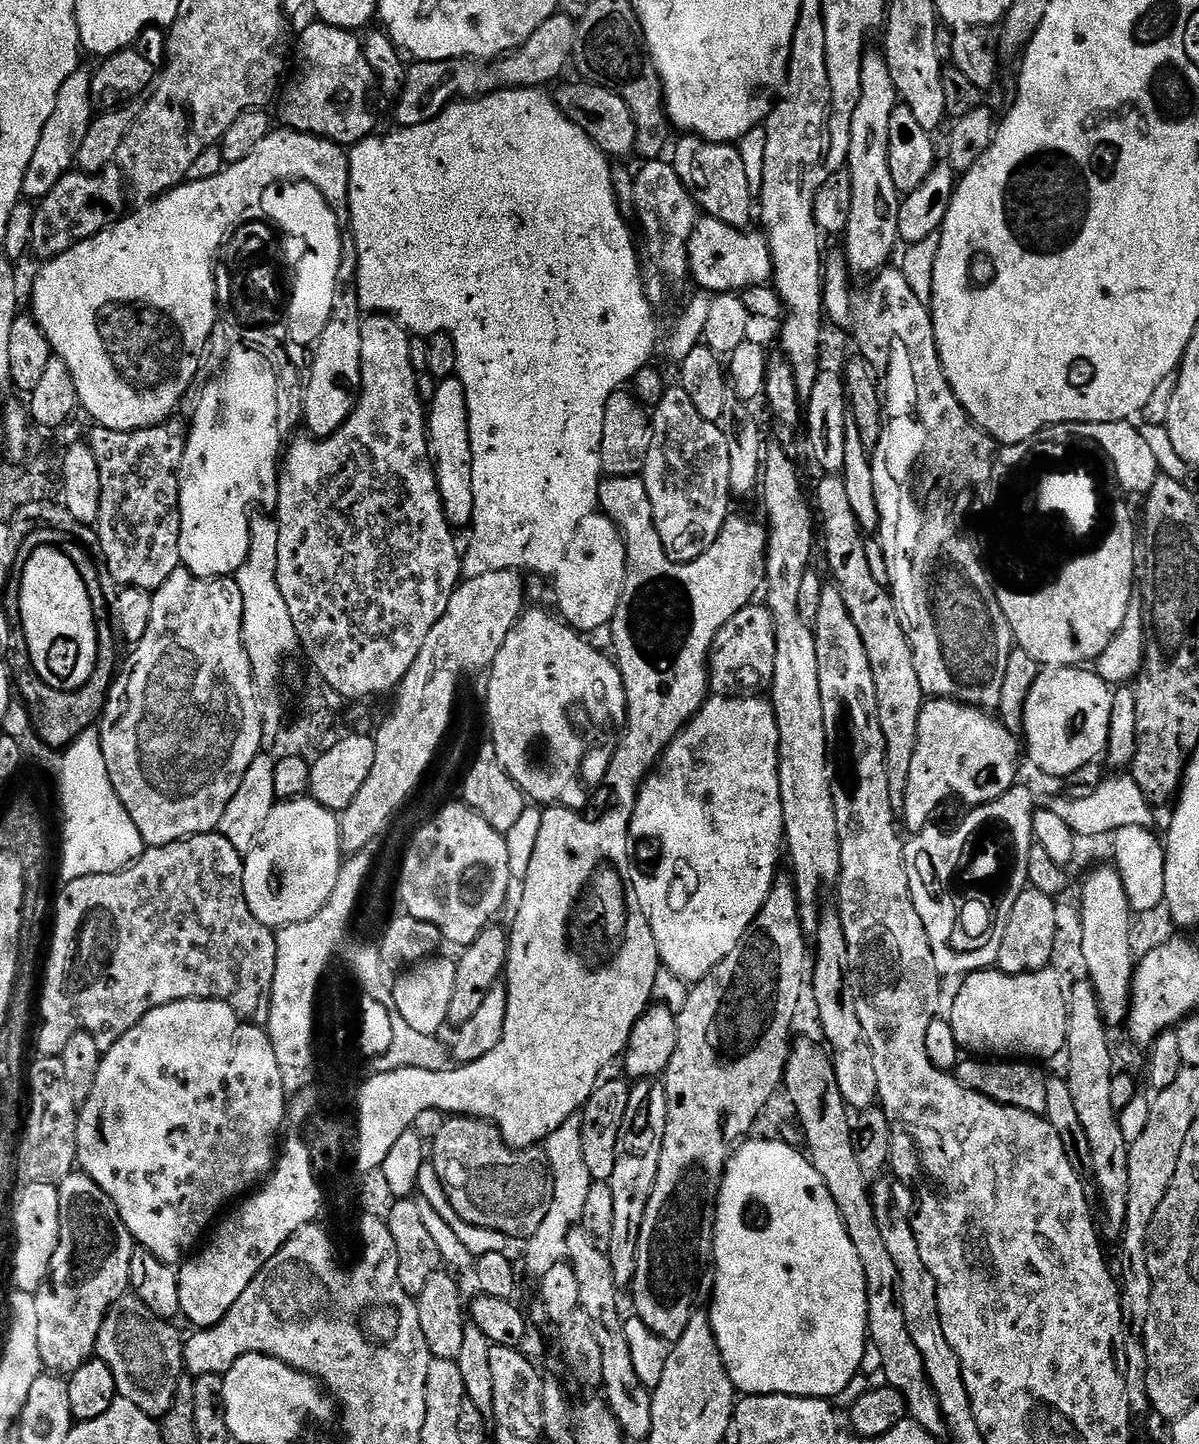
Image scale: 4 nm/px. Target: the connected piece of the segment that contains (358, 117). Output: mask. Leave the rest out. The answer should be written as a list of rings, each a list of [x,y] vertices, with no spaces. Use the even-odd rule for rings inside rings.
[[[315,23],[300,36],[300,77],[296,84],[289,88],[287,85],[279,97],[280,120],[284,123],[281,125],[293,132],[307,132],[322,140],[351,146],[373,135],[375,129],[372,128],[376,120],[372,117],[374,77],[370,62],[366,62],[359,35],[347,28]]]

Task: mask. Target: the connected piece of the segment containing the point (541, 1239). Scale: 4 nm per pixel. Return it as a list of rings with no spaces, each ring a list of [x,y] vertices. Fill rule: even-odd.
[[[581,1115],[571,1116],[544,1143],[553,1178],[554,1202],[550,1202],[550,1211],[542,1221],[542,1226],[538,1226],[538,1230],[527,1241],[528,1268],[536,1278],[544,1276],[555,1264],[565,1263],[571,1230],[580,1224],[582,1209],[586,1206],[586,1198],[594,1182],[584,1158],[581,1126]]]

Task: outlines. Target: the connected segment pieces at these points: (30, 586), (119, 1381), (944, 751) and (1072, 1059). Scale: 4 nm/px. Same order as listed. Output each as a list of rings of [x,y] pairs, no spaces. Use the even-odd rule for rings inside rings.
[[[55,546],[39,547],[29,554],[28,560],[25,559],[23,561],[24,573],[22,574],[22,590],[20,591],[20,617],[22,618],[22,630],[24,631],[23,647],[26,649],[31,671],[35,672],[42,682],[58,691],[69,692],[70,690],[78,690],[82,685],[87,683],[90,674],[94,673],[95,662],[98,658],[99,640],[96,637],[98,612],[97,609],[92,607],[92,603],[88,597],[88,591],[86,590],[86,582],[82,582],[82,574],[78,574],[74,562],[70,562],[70,558],[66,558],[66,554]]]
[[[125,1294],[108,1309],[96,1339],[95,1355],[110,1366],[117,1396],[126,1398],[126,1402],[134,1402],[142,1414],[153,1418],[163,1418],[170,1406],[174,1406],[181,1391],[180,1375],[186,1372],[184,1340],[176,1326],[154,1315],[135,1294]]]
[[[932,698],[925,703],[924,709],[920,711],[920,721],[918,722],[918,742],[914,750],[914,763],[910,766],[910,782],[906,786],[906,798],[904,799],[904,810],[902,813],[902,824],[905,829],[909,828],[909,833],[915,834],[929,827],[932,815],[936,812],[936,807],[953,792],[960,800],[965,800],[968,806],[987,806],[993,800],[999,800],[1011,793],[1017,783],[1016,771],[1019,770],[1019,760],[1022,760],[1022,744],[1019,739],[1011,732],[1006,730],[995,715],[989,714],[983,708],[973,708],[970,704],[962,704],[959,700],[951,698]]]
[[[1088,980],[1078,982],[1068,994],[1068,1033],[1066,1034],[1066,1079],[1078,1110],[1079,1121],[1086,1130],[1090,1142],[1093,1168],[1091,1178],[1096,1179],[1100,1191],[1100,1204],[1104,1207],[1102,1236],[1105,1241],[1119,1241],[1124,1235],[1126,1206],[1130,1203],[1128,1149],[1130,1142],[1120,1129],[1121,1117],[1110,1102],[1110,1084],[1114,1075],[1112,1068],[1112,1044],[1108,1041],[1110,1029],[1102,1018],[1098,1006],[1098,994]]]

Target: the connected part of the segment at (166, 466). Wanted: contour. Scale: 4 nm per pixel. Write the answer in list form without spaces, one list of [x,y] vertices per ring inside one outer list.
[[[173,414],[161,422],[161,424],[155,424],[153,428],[139,428],[133,432],[119,432],[118,430],[110,430],[109,428],[96,426],[93,427],[93,432],[89,436],[86,436],[86,443],[94,450],[94,458],[98,462],[98,470],[101,474],[107,473],[108,468],[140,468],[137,472],[126,473],[124,481],[120,484],[120,488],[115,488],[112,482],[105,483],[104,489],[102,490],[102,506],[98,510],[98,518],[94,525],[96,536],[100,539],[100,552],[104,555],[104,560],[102,559],[103,567],[106,569],[110,580],[110,575],[112,575],[112,580],[116,583],[116,586],[141,588],[142,590],[153,593],[157,588],[162,586],[162,582],[166,582],[166,578],[170,578],[170,574],[174,574],[176,568],[181,567],[180,551],[178,550],[178,538],[180,537],[180,463],[184,457],[184,441],[188,439],[189,427],[189,421],[185,417],[183,420],[180,414]]]

